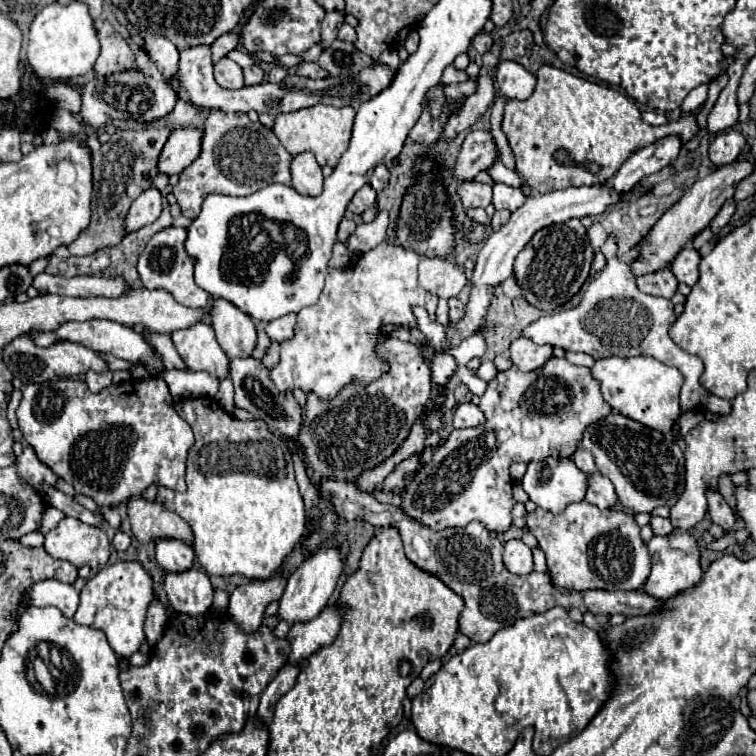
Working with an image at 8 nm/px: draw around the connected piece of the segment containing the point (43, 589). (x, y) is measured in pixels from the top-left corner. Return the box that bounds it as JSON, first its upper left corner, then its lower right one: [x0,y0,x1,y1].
[15,579,79,621]

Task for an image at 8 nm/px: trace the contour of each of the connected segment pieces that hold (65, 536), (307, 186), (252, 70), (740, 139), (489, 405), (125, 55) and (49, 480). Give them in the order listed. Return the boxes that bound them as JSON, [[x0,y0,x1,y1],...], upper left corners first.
[[43,517,111,569],[291,153,321,195],[243,65,265,85],[709,129,745,165],[401,357,611,533],[95,21,135,75],[17,445,59,485]]

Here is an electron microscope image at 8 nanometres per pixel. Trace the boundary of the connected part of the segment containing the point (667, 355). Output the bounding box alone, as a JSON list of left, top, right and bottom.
[523,237,707,411]

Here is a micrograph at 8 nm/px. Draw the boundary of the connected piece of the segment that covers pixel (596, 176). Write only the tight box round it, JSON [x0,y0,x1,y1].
[501,65,699,193]

